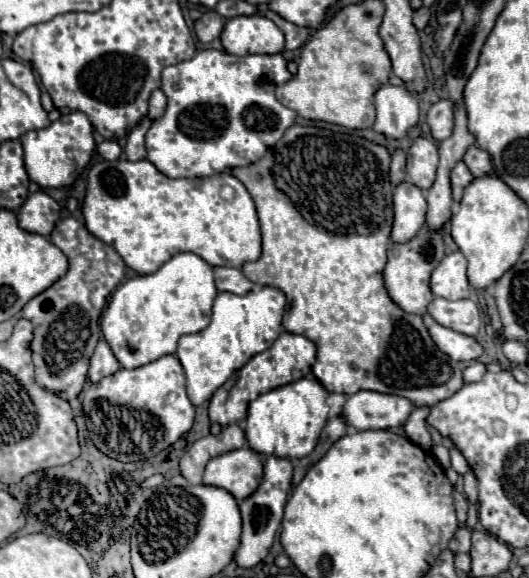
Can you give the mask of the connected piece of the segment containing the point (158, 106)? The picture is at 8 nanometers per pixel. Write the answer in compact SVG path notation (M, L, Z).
M155 90L149 100L149 118L159 120L165 112L165 106L167 106L167 96L161 90Z

